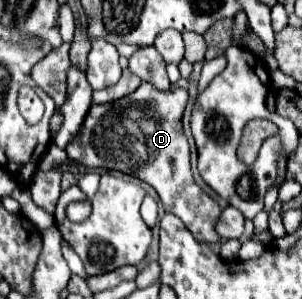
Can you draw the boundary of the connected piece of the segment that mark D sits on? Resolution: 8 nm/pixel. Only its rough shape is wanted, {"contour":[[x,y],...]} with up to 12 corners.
{"contour":[[187,90],[93,104],[67,160],[157,190],[197,242],[221,206],[191,176]]}

